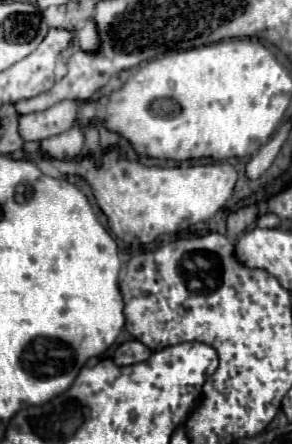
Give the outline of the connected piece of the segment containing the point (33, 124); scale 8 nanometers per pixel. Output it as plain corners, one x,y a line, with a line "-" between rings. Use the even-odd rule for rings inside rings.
47,108
45,112
33,112
19,118
19,136
25,140
23,150
27,154
41,152
41,140
63,134
77,126
77,108

